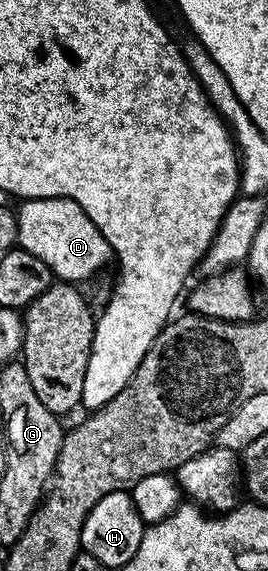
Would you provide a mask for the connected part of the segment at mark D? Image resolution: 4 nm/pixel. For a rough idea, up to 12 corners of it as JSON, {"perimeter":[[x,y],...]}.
{"perimeter":[[69,198],[19,203],[19,249],[81,284],[114,255]]}

